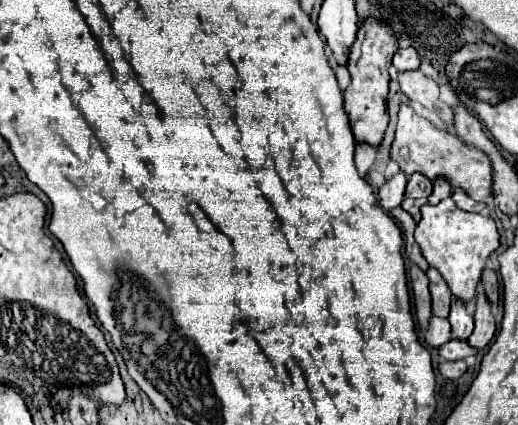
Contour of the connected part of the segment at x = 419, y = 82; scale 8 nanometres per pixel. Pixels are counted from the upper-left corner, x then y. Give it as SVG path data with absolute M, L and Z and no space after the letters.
M405 71L399 73L399 85L411 101L417 101L425 109L435 111L437 115L441 115L443 123L453 129L453 109L439 101L439 85L435 81L427 79L421 71Z

